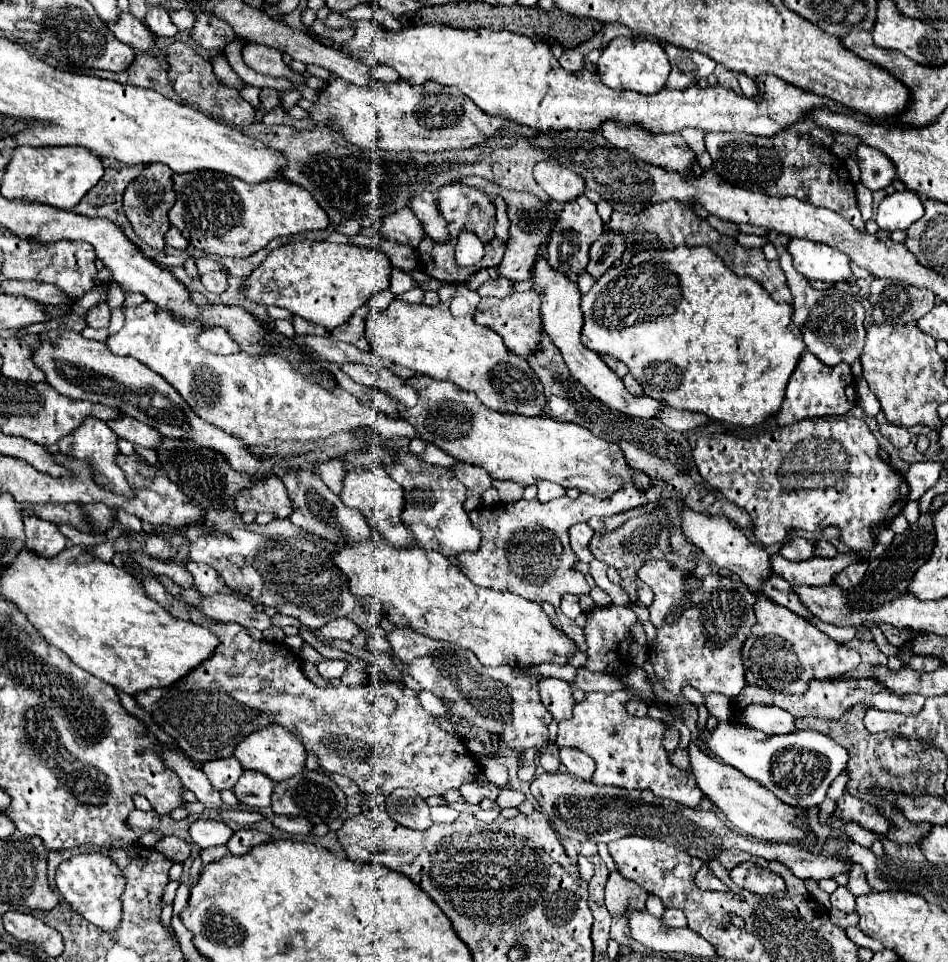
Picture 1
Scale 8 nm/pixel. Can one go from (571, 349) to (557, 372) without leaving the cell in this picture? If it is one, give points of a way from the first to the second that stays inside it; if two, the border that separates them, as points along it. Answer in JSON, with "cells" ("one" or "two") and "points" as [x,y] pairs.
{"cells":"two","points":[[544,331],[559,349],[559,352],[561,352],[563,360],[569,372],[571,372],[571,376],[605,406],[625,414]]}

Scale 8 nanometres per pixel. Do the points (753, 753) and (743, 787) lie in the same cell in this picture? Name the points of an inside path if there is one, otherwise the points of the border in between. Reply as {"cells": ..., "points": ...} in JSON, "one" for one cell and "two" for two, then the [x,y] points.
{"cells":"two","points":[[717,757],[721,762],[734,766],[745,776],[752,778],[761,786],[773,792],[781,802],[801,809]]}

